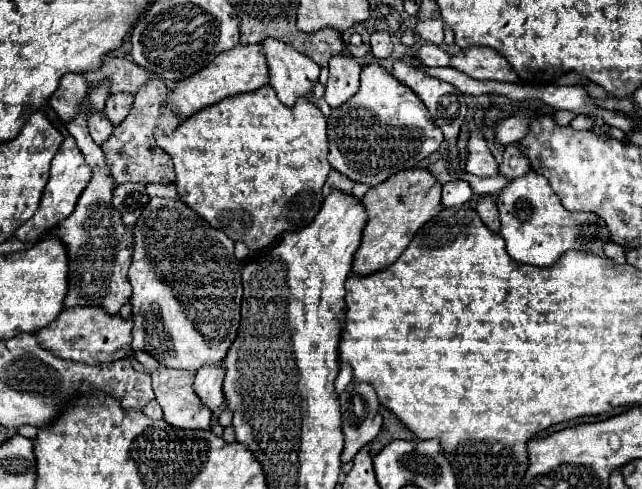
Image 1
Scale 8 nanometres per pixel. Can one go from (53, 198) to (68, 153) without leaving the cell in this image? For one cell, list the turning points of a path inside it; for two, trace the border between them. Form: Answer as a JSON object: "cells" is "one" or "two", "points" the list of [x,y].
{"cells":"one","points":[[66,183]]}

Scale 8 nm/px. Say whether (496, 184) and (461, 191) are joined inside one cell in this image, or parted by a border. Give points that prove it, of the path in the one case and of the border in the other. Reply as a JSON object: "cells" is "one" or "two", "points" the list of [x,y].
{"cells":"two","points":[[458,180],[469,182],[470,187],[472,188],[473,196]]}

